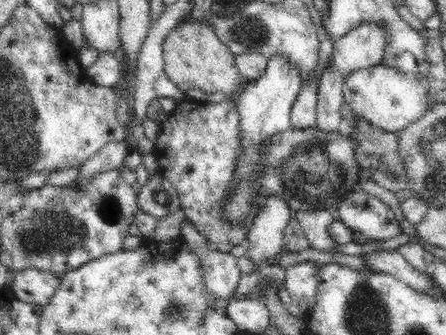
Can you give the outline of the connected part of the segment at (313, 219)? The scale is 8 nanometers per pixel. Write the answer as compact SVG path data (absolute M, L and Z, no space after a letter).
M298 210L294 216L304 230L312 249L336 253L338 243L334 243L328 235L330 224L336 220L335 213L328 210Z

